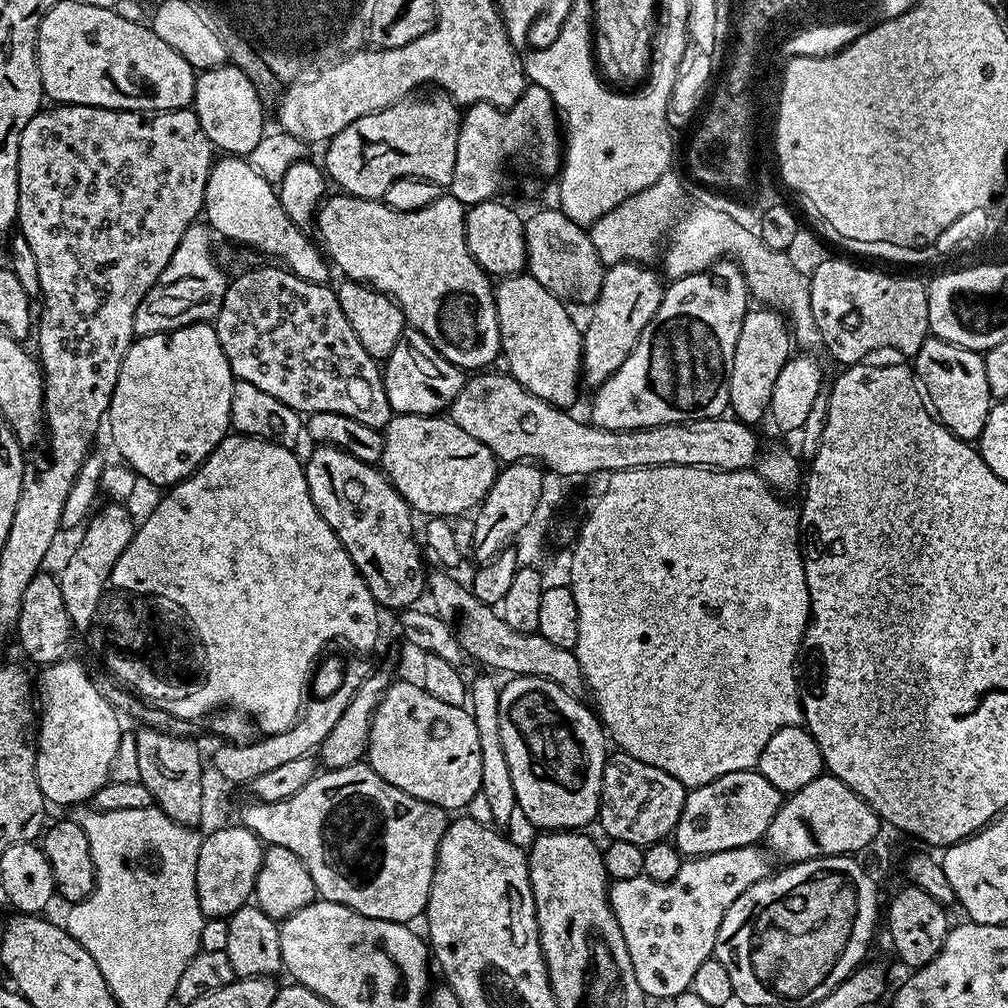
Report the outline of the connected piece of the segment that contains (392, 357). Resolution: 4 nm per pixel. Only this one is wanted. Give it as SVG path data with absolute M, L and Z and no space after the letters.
M423 338L405 339L388 355L387 360L382 364L382 375L384 378L384 389L386 398L390 402L393 413L405 416L406 414L418 414L419 416L434 416L451 409L454 398L464 389L466 379L465 373L456 368L446 358L442 358L440 353L435 352Z

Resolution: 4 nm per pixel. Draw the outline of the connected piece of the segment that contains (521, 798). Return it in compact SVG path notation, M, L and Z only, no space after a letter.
M514 676L501 687L498 726L510 778L514 782L516 807L536 830L584 830L600 811L600 787L606 759L606 733L593 709L583 699L566 694L562 686L541 676Z

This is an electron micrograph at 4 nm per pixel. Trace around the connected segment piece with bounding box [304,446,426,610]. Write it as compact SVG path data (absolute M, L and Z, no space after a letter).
M316 446L311 450L312 457L304 464L304 477L308 483L310 498L318 514L322 514L330 530L334 530L338 542L342 542L346 554L350 554L354 566L360 571L360 576L366 582L372 597L376 599L377 605L381 609L396 608L395 610L413 607L417 603L415 600L420 595L425 595L426 571L424 572L424 564L420 561L422 548L418 543L417 533L416 536L412 533L412 509L379 467L362 462L340 448Z

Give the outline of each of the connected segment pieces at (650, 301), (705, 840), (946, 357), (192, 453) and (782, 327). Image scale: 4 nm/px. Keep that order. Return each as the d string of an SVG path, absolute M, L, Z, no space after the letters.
M625 262L611 265L602 278L602 290L598 290L598 298L590 306L592 312L588 316L588 325L582 328L584 355L582 357L582 380L592 390L606 383L626 362L630 350L638 342L642 330L654 318L658 306L664 297L665 285L660 284L662 276L652 266L640 262Z
M758 770L722 774L722 778L714 778L714 782L706 782L685 795L674 833L675 848L681 857L695 858L759 845L781 803L780 791Z
M929 338L916 352L914 375L927 407L940 424L960 440L979 441L982 426L986 426L986 418L994 403L990 384L986 382L983 355L962 346L954 346L945 340Z
M211 323L191 324L176 328L173 332L159 332L133 339L126 350L126 358L122 358L122 370L106 413L107 427L108 424L112 427L112 444L120 451L119 459L141 481L171 486L185 480L229 435L233 383L230 362Z
M756 306L744 315L738 346L734 346L734 366L730 366L728 407L735 419L749 426L756 426L760 419L765 419L770 394L774 394L774 382L793 352L793 333L787 319L777 309Z

